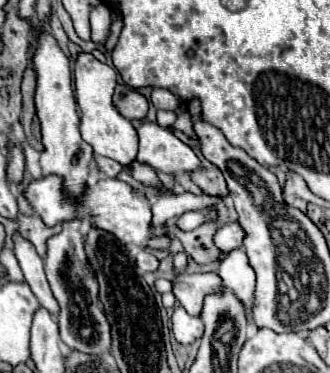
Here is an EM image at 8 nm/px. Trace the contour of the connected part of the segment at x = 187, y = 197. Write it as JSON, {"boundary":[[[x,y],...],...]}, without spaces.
{"boundary":[[[177,194],[177,196],[159,196],[151,200],[151,228],[155,230],[157,226],[165,224],[171,218],[179,218],[187,210],[203,210],[215,204],[217,198],[205,196],[205,194]]]}

